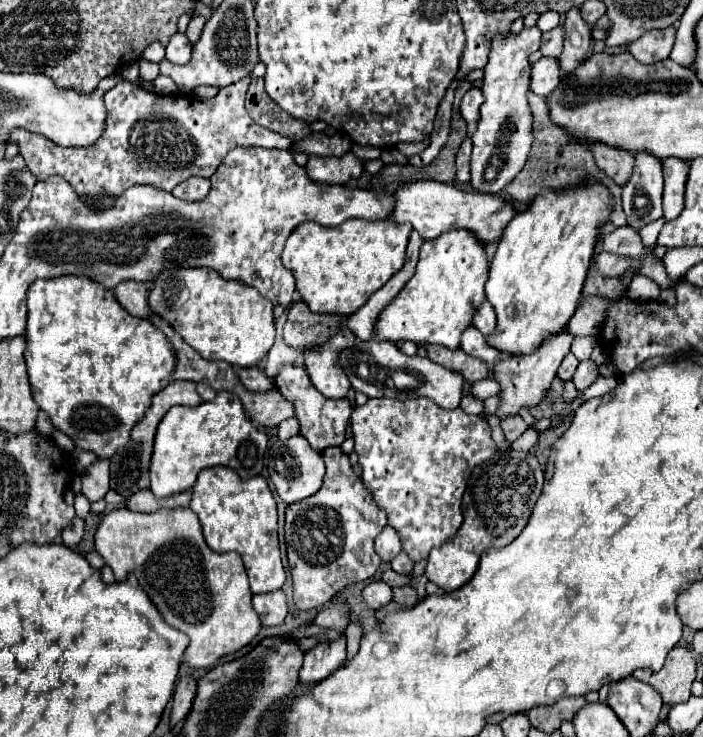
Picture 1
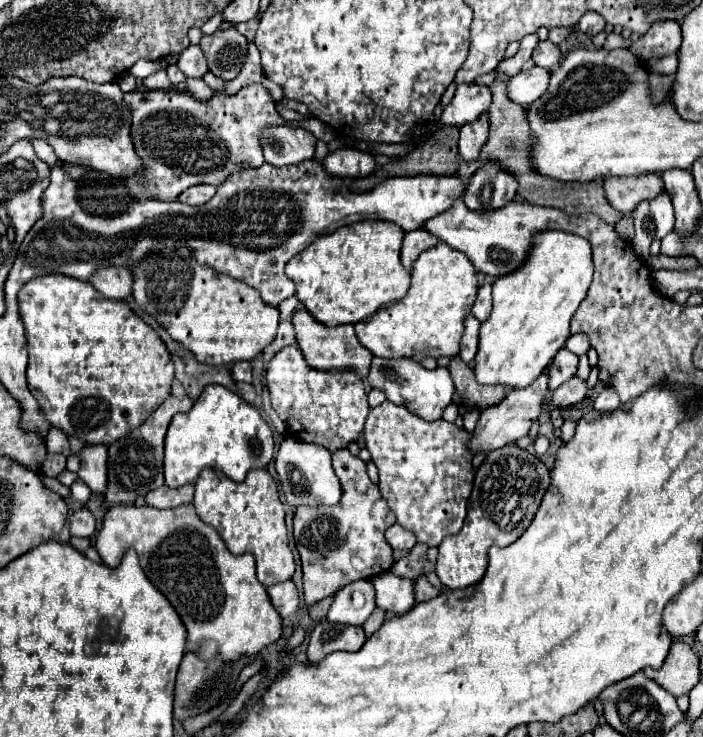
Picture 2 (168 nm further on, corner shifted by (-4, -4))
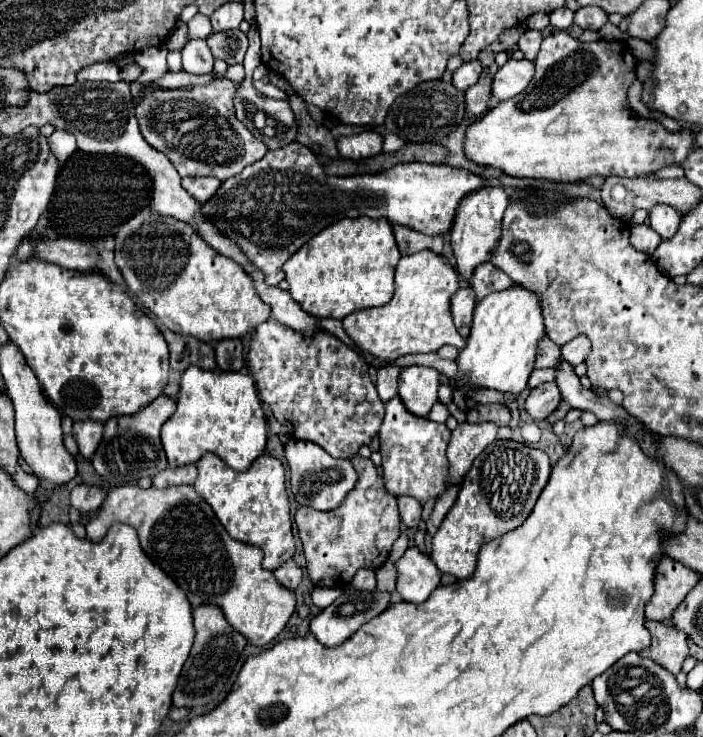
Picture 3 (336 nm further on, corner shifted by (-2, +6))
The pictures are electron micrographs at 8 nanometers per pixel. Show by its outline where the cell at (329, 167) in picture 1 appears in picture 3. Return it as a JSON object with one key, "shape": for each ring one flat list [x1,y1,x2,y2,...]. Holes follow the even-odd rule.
{"shape":[[360,132,338,138,338,152,348,160,362,160,382,152,382,136,376,132]]}

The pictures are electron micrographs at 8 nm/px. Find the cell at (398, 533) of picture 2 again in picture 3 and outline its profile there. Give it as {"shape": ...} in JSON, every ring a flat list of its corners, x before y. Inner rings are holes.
{"shape":[[398,498,398,512,400,512,400,520,406,528,418,528,420,524,420,512,422,506,418,506,418,502,414,502,414,498]]}

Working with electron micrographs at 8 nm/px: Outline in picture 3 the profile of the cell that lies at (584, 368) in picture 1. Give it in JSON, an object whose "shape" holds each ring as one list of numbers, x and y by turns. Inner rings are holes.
{"shape":[[546,382,530,392,526,400,526,412,534,420,544,420,558,408,560,402,562,402,562,394,556,382]]}

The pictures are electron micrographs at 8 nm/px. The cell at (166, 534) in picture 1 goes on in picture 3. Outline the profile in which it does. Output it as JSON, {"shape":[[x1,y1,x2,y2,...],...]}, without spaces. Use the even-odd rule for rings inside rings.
{"shape":[[140,486,112,488,98,514,86,524,90,542,100,542,112,524,128,524,138,532,146,556,158,564,184,592,192,608,202,604,218,606,228,624,246,636,254,646,266,646,290,620,296,598,282,590,272,572,262,568,262,550,242,544,228,536,212,508,196,494,192,486,172,486,148,490]]}

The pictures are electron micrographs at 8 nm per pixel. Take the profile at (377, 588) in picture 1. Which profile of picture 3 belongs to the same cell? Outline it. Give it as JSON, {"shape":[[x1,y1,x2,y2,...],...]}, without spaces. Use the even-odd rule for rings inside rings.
{"shape":[[408,548,396,562,396,592,412,604,424,602,440,584,440,570,418,548]]}

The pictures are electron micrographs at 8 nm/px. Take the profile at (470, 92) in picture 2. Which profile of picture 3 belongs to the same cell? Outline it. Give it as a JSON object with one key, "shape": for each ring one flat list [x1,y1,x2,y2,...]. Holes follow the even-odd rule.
{"shape":[[478,60,466,62,466,64,462,64,462,66,456,70,456,74,454,74,454,78,452,78,452,84,456,86,458,92,466,92,470,86,474,86,474,84,480,80,480,76,482,76,482,66,480,66,480,62,478,62]]}

